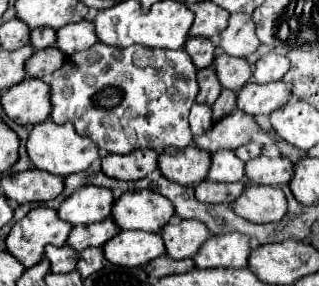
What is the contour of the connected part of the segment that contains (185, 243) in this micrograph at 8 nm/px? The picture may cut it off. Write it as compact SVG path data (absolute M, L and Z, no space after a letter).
M182 219L176 223L168 223L162 229L166 253L172 259L194 257L198 253L200 245L204 245L208 237L210 237L210 231L206 229L206 225L202 225L202 221L194 221L194 219Z

